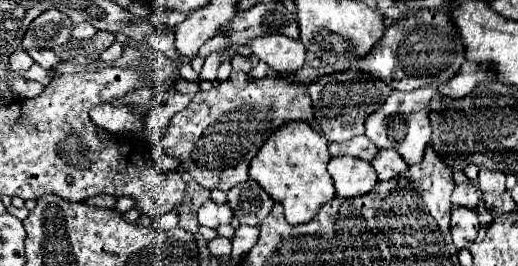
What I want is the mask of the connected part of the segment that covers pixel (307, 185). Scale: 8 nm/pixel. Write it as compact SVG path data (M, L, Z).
M296 122L296 126L284 126L280 134L272 134L272 138L260 148L260 154L252 158L250 178L258 182L276 204L282 204L286 222L298 226L310 222L320 206L336 196L332 178L326 170L328 160L326 138L306 122Z

